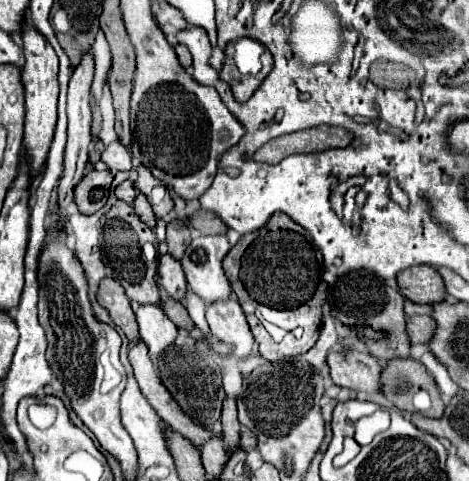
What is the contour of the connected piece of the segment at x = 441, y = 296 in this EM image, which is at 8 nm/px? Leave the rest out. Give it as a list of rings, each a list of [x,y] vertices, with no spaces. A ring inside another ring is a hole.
[[[413,266],[397,276],[401,294],[417,304],[437,304],[447,298],[441,274],[433,266]]]

